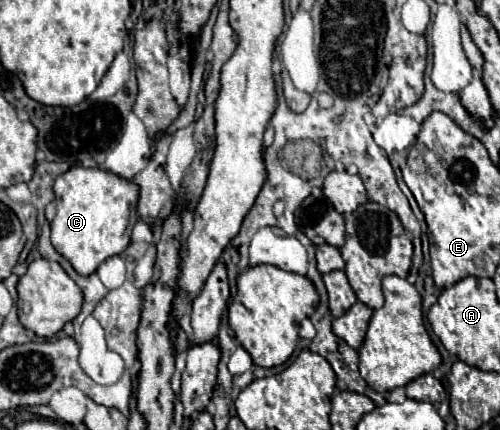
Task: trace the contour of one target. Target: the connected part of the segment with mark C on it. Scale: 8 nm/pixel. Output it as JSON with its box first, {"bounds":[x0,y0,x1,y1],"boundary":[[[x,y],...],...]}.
{"bounds":[52,166,138,276],"boundary":[[[72,166],[54,182],[56,218],[52,220],[52,246],[80,276],[90,276],[108,258],[122,254],[130,244],[132,228],[138,222],[138,188],[130,180],[102,168]]]}

